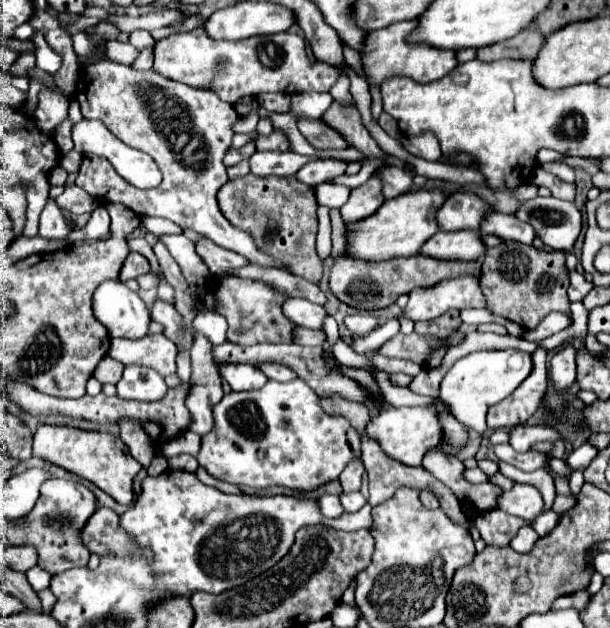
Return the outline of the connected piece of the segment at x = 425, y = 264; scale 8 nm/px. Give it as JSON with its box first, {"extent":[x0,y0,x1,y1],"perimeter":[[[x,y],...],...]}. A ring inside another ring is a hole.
{"extent":[330,256,480,310],"perimeter":[[[410,256],[410,258],[396,258],[388,262],[364,262],[352,258],[340,258],[334,262],[330,272],[330,290],[332,294],[358,310],[380,310],[390,306],[398,300],[400,294],[408,294],[418,286],[432,286],[442,278],[456,278],[466,270],[474,268],[474,274],[480,274],[480,262],[438,262],[426,256]]]}

